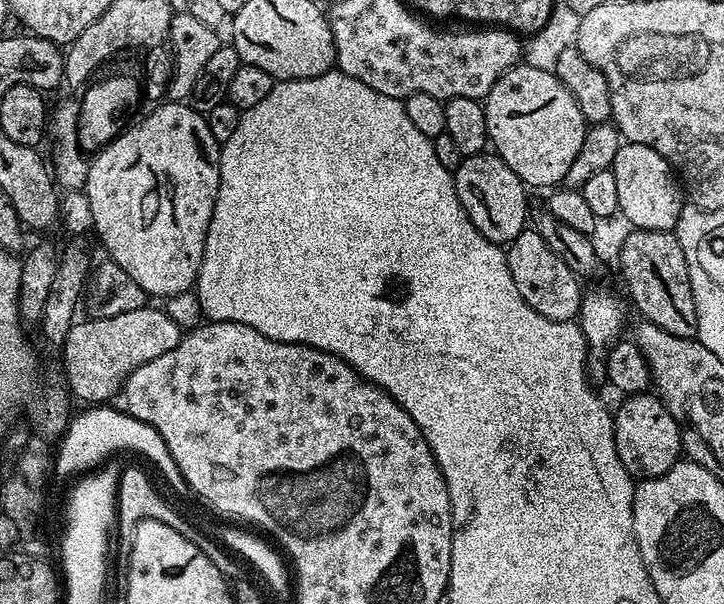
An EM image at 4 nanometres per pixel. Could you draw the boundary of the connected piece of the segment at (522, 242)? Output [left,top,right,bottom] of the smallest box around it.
[507,230,582,321]

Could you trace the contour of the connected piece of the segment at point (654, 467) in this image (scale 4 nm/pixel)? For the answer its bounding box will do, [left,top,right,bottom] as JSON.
[614,394,682,481]

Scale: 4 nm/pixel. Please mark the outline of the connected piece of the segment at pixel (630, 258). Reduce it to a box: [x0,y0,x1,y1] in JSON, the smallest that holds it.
[620,231,696,337]

